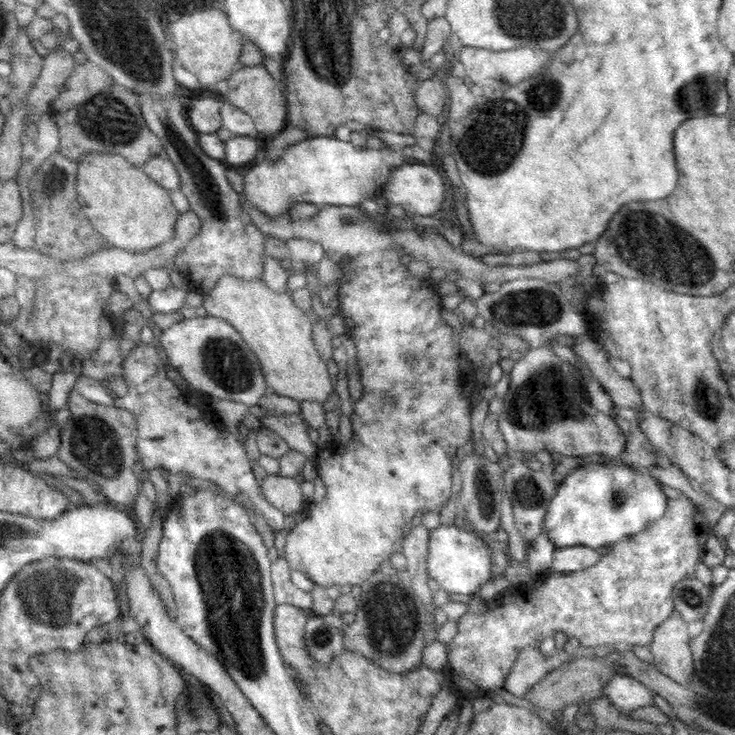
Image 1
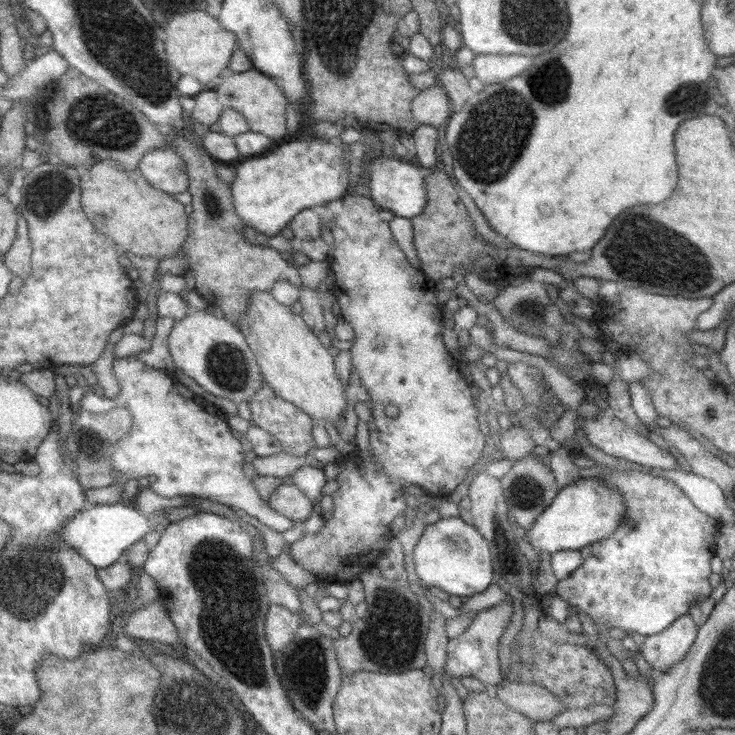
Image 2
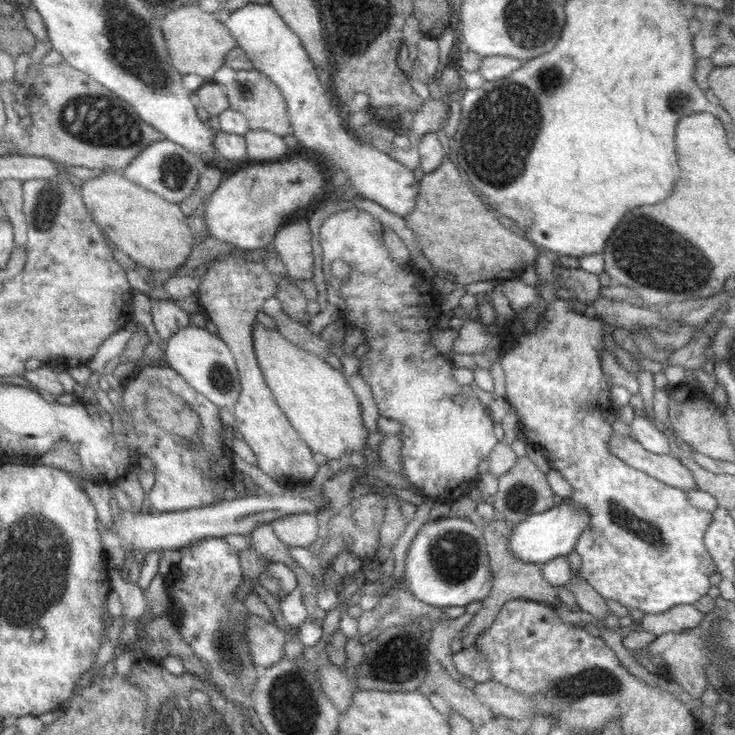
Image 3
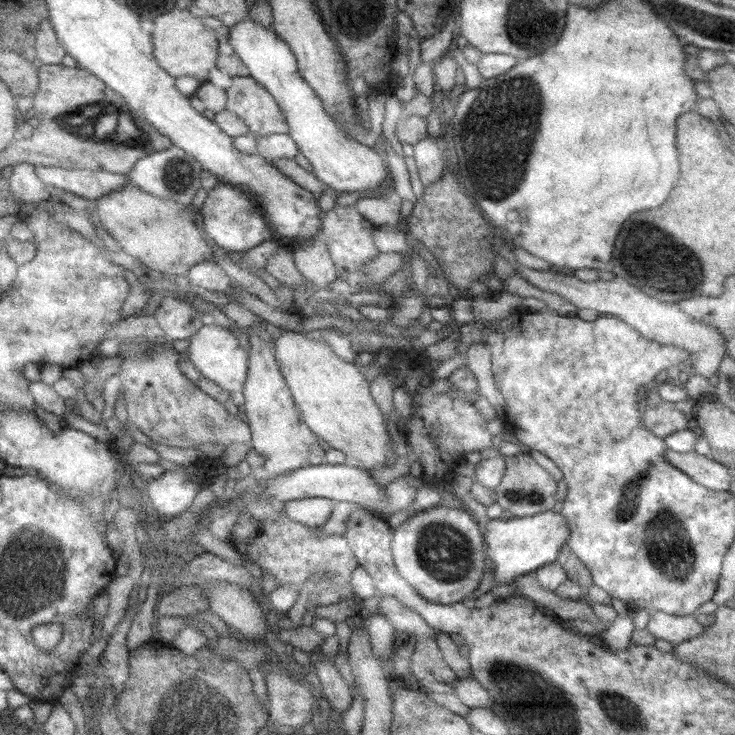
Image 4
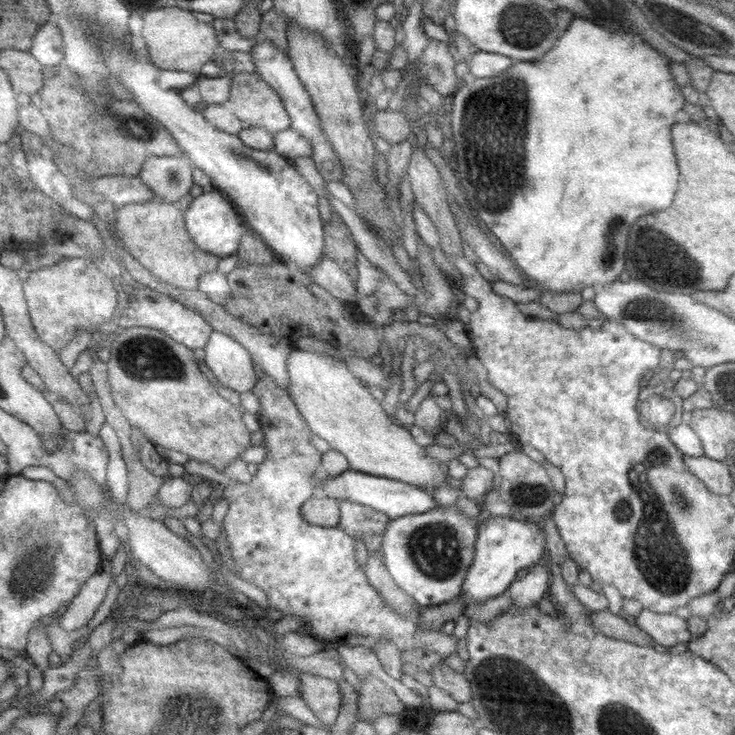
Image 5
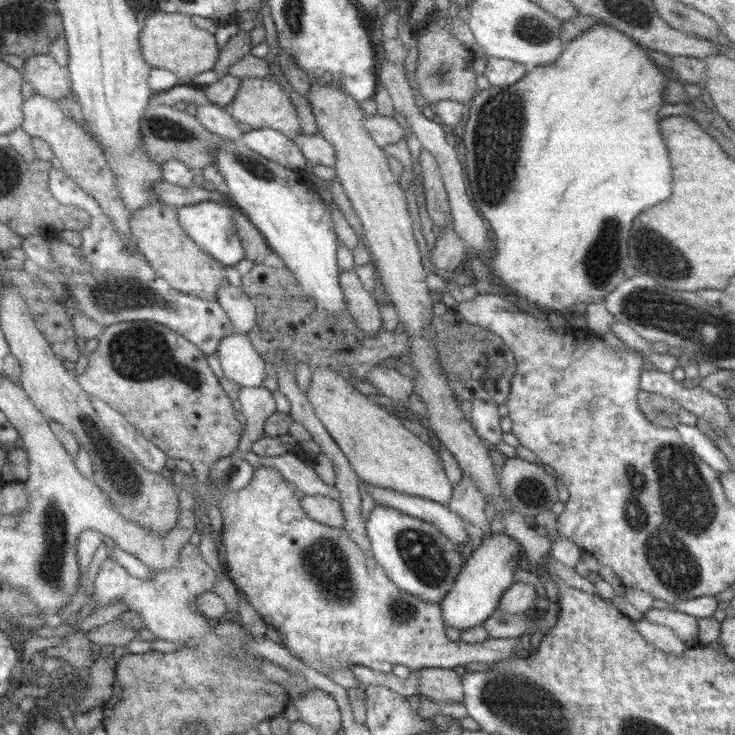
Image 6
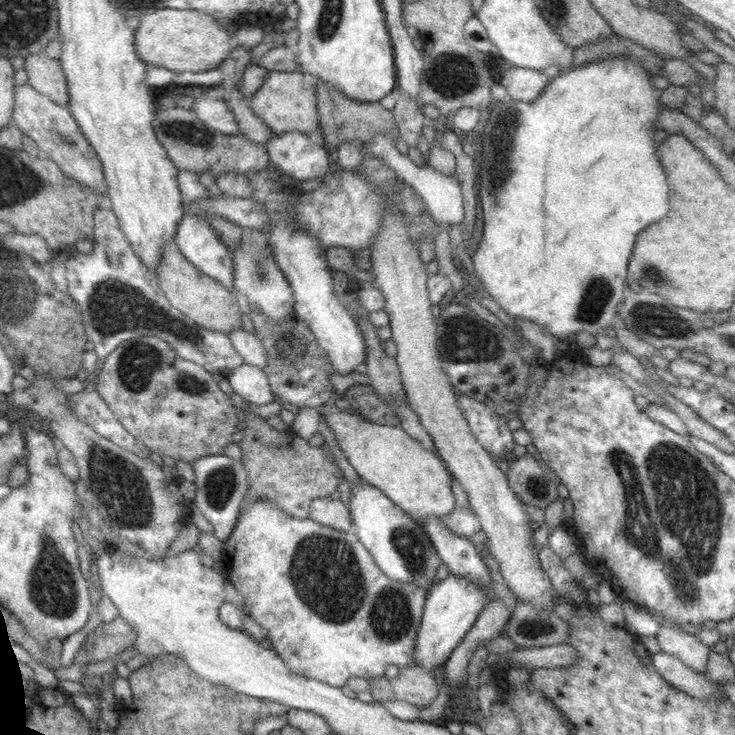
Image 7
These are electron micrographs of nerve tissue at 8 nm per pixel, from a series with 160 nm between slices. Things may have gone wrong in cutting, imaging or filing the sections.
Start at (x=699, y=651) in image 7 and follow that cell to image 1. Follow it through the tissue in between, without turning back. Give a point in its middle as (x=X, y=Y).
(x=671, y=650)

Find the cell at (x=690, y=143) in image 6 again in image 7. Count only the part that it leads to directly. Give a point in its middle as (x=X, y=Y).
(x=695, y=259)

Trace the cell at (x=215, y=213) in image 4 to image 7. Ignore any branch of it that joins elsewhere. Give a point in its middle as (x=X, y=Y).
(x=195, y=238)

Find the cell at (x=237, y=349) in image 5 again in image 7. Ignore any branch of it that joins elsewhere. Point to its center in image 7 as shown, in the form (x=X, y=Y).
(x=247, y=380)

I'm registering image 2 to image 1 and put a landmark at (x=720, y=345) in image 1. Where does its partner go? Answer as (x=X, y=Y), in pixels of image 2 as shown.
(x=718, y=346)

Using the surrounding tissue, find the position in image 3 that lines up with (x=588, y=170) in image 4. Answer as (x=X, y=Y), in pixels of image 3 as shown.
(x=590, y=168)

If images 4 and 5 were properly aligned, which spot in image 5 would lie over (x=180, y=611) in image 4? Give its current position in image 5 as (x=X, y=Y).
(x=179, y=607)

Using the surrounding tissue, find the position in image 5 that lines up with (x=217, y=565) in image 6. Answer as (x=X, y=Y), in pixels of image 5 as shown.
(x=219, y=564)

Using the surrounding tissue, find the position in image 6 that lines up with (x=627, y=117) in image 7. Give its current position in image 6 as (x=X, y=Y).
(x=614, y=105)

